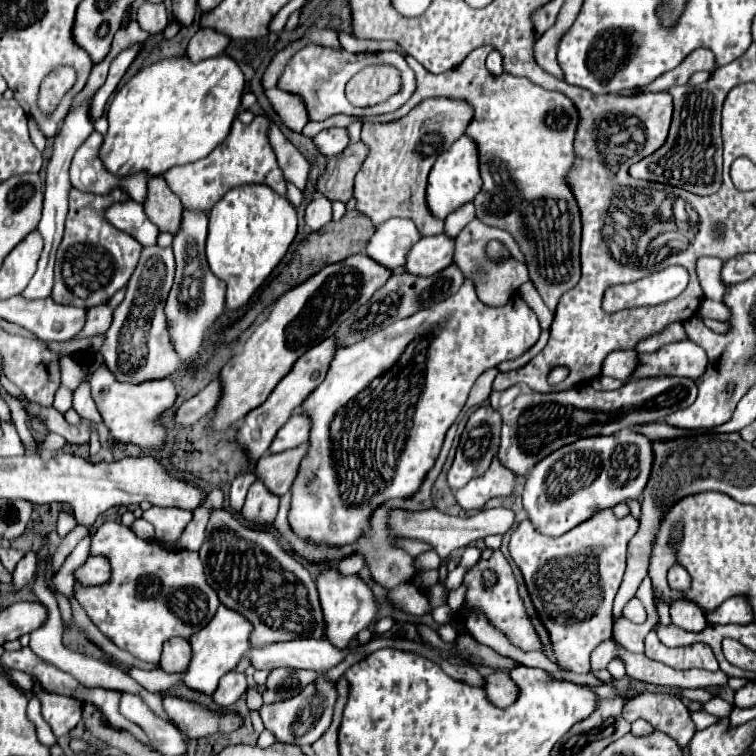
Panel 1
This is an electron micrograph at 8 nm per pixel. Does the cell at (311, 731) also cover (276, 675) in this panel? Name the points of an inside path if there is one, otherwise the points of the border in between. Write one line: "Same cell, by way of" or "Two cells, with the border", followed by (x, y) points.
Two cells, with the border (264, 704), (270, 705), (292, 699), (310, 682), (313, 682), (314, 678), (317, 678), (316, 672)

